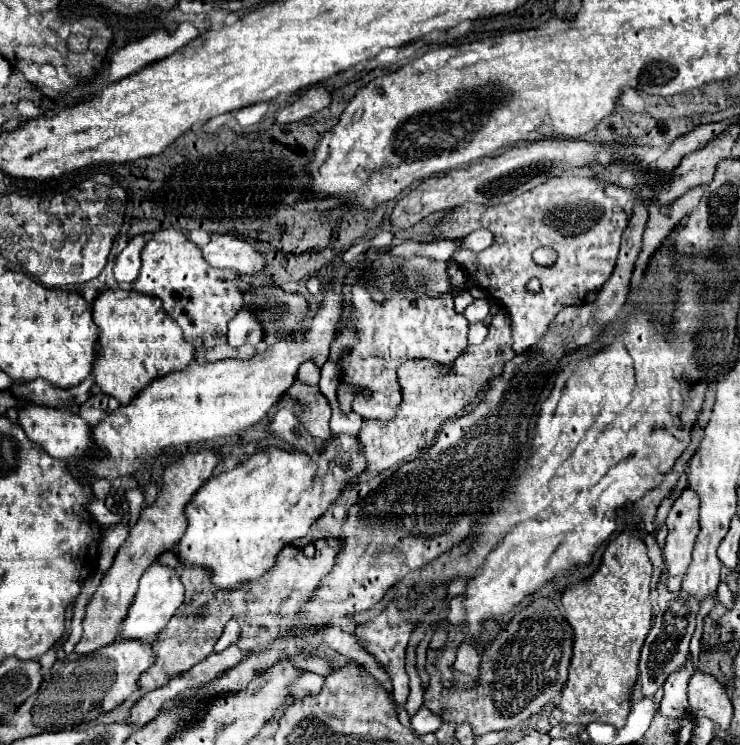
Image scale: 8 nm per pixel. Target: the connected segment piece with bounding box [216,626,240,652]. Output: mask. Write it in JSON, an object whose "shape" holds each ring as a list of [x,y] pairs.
{"shape":[[[228,626],[228,628],[224,630],[224,634],[220,636],[218,644],[216,644],[216,652],[220,652],[220,650],[228,648],[230,644],[236,644],[236,642],[238,642],[238,638],[240,638],[240,634],[238,634],[236,626]]]}

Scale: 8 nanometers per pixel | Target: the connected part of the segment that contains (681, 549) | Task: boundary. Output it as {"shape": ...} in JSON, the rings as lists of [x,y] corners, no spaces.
{"shape":[[[688,488],[674,502],[666,518],[668,538],[666,538],[666,548],[662,554],[668,566],[668,574],[670,574],[668,588],[672,590],[680,588],[682,578],[692,562],[694,542],[700,532],[698,510],[700,510],[700,496],[692,488]]]}

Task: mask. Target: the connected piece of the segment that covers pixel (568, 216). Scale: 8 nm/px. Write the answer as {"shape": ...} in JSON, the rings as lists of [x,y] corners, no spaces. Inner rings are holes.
{"shape":[[[552,178],[520,196],[516,196],[512,202],[502,206],[478,206],[478,204],[462,204],[452,214],[448,214],[446,220],[438,224],[440,232],[436,238],[464,238],[472,230],[486,228],[494,234],[494,244],[486,248],[480,254],[474,254],[470,250],[456,250],[454,260],[458,260],[468,276],[476,282],[476,286],[484,288],[494,300],[502,302],[512,318],[512,332],[514,332],[514,350],[516,354],[522,354],[530,346],[534,346],[544,332],[548,330],[550,322],[556,318],[556,314],[570,304],[582,304],[588,292],[600,290],[604,282],[614,272],[618,248],[620,248],[620,236],[624,228],[628,226],[628,216],[620,208],[620,204],[614,198],[608,198],[604,194],[604,184],[594,184],[590,178]],[[536,248],[554,248],[558,258],[552,266],[538,266],[532,258],[532,252]],[[530,278],[538,278],[542,282],[540,292],[530,292],[526,288]]]}

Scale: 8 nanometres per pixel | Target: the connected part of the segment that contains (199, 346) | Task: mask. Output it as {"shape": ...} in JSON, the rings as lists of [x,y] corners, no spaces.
{"shape":[[[156,230],[142,250],[142,268],[132,282],[132,290],[152,294],[162,300],[166,314],[178,322],[184,338],[196,348],[198,356],[204,350],[226,344],[226,326],[230,318],[242,308],[242,294],[234,284],[236,274],[212,268],[196,244],[192,244],[178,230]]]}

